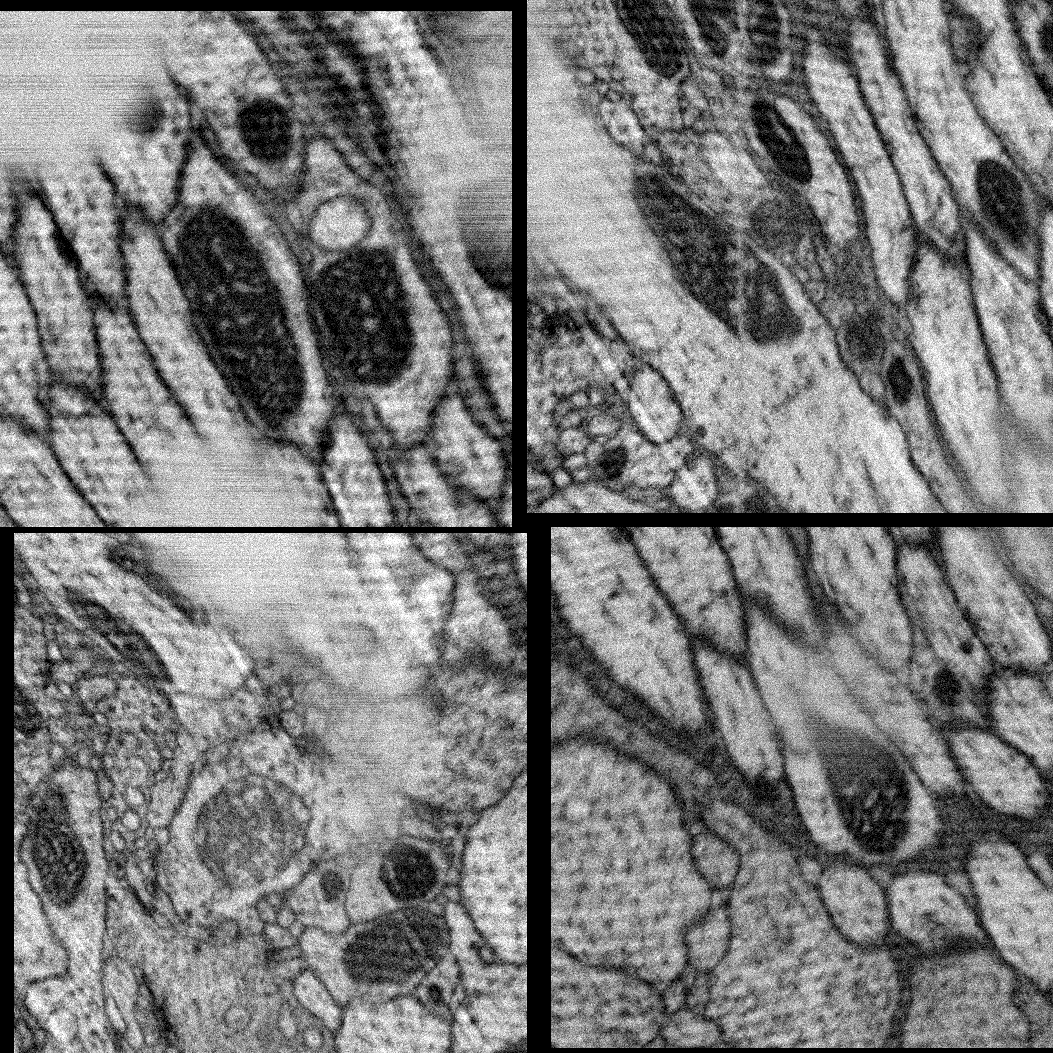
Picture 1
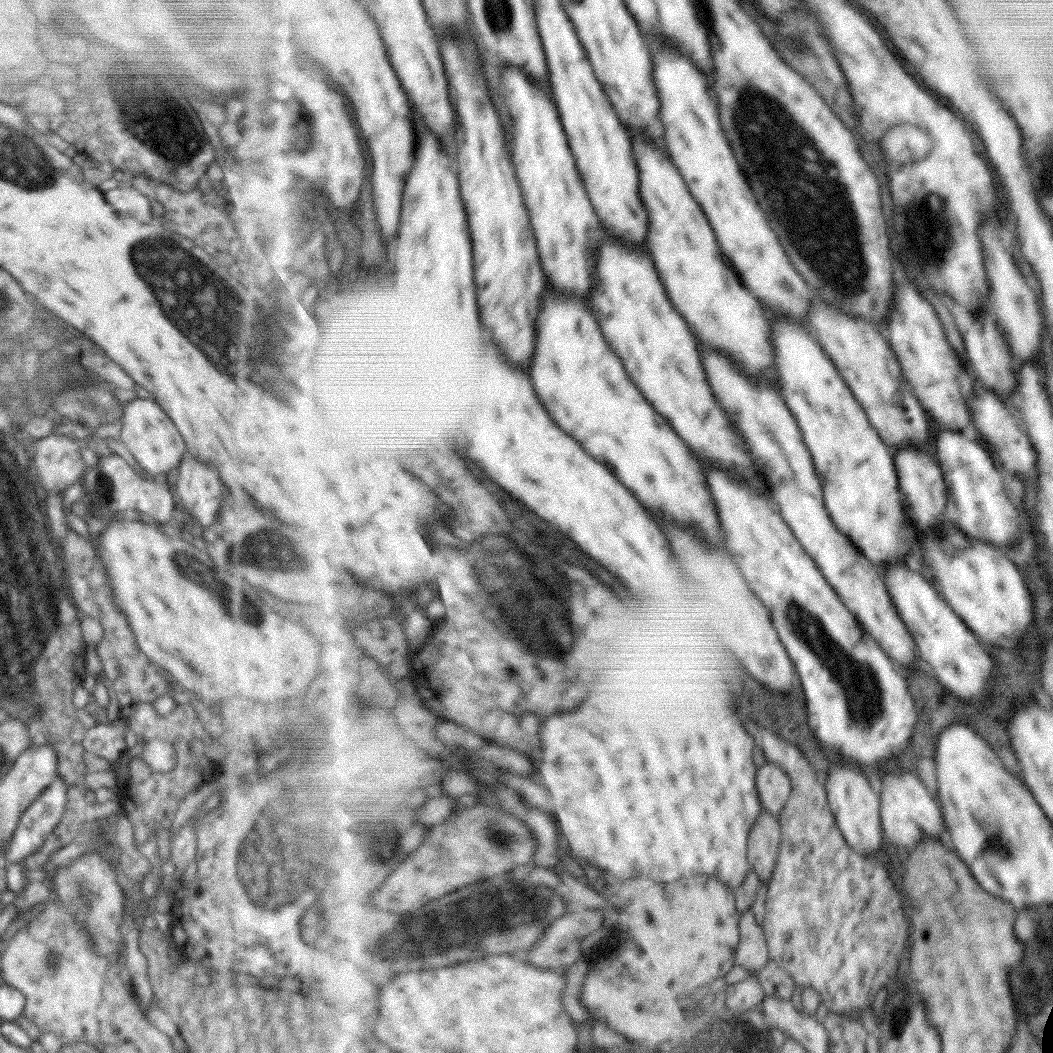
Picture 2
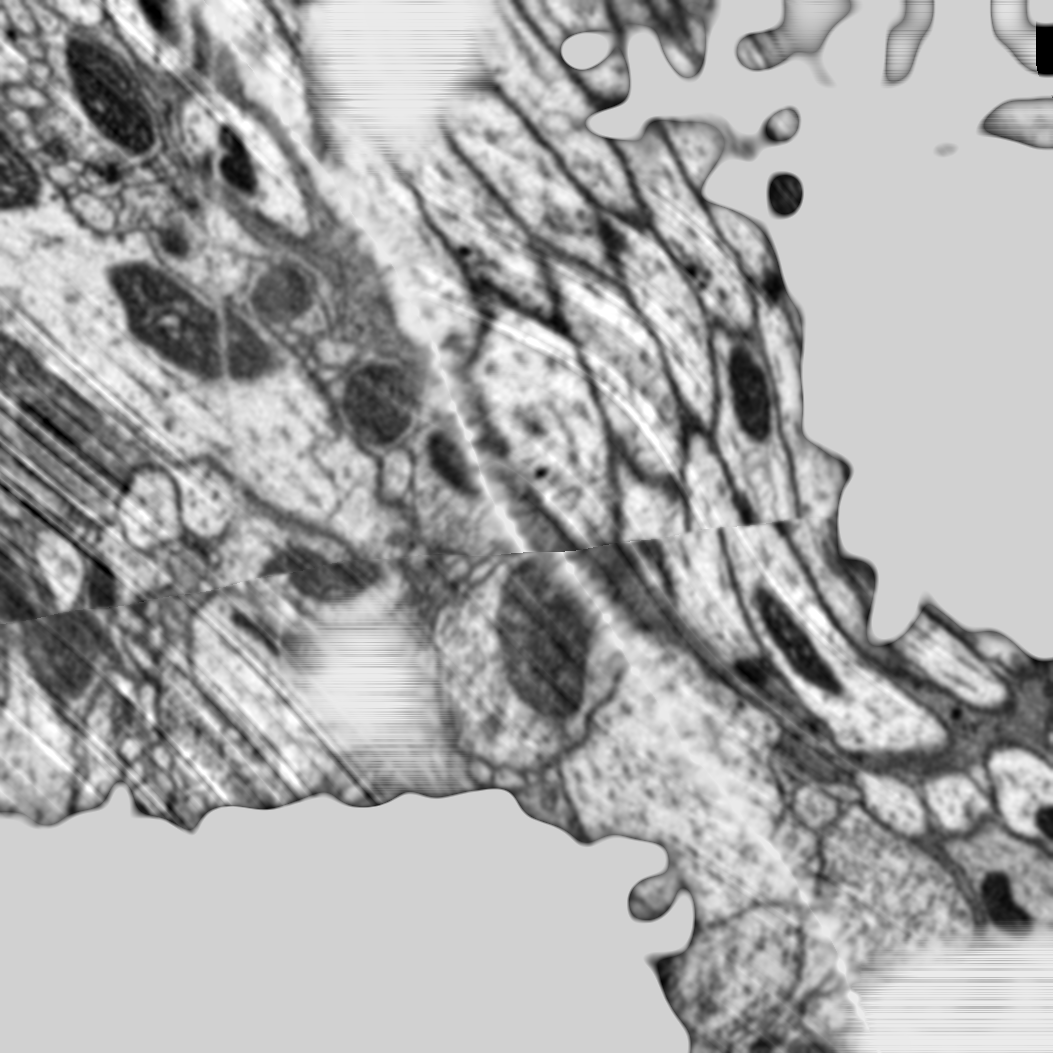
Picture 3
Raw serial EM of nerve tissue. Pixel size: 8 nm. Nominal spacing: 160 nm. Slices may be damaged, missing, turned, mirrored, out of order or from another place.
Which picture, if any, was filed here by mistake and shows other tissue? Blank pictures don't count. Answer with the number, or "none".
none

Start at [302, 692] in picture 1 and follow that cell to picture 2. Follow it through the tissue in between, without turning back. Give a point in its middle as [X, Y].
[380, 639]

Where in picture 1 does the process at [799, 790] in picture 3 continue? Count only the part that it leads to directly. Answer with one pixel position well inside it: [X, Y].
[720, 865]

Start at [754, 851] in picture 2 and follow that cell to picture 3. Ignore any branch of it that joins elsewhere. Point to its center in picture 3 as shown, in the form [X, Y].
[798, 843]

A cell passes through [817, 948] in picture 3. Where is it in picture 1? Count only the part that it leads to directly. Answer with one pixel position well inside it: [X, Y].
[691, 1031]

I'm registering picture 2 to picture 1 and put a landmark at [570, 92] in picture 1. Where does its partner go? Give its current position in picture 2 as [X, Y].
[66, 179]

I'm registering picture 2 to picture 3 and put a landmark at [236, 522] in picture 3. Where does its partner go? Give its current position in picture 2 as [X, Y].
[231, 492]

